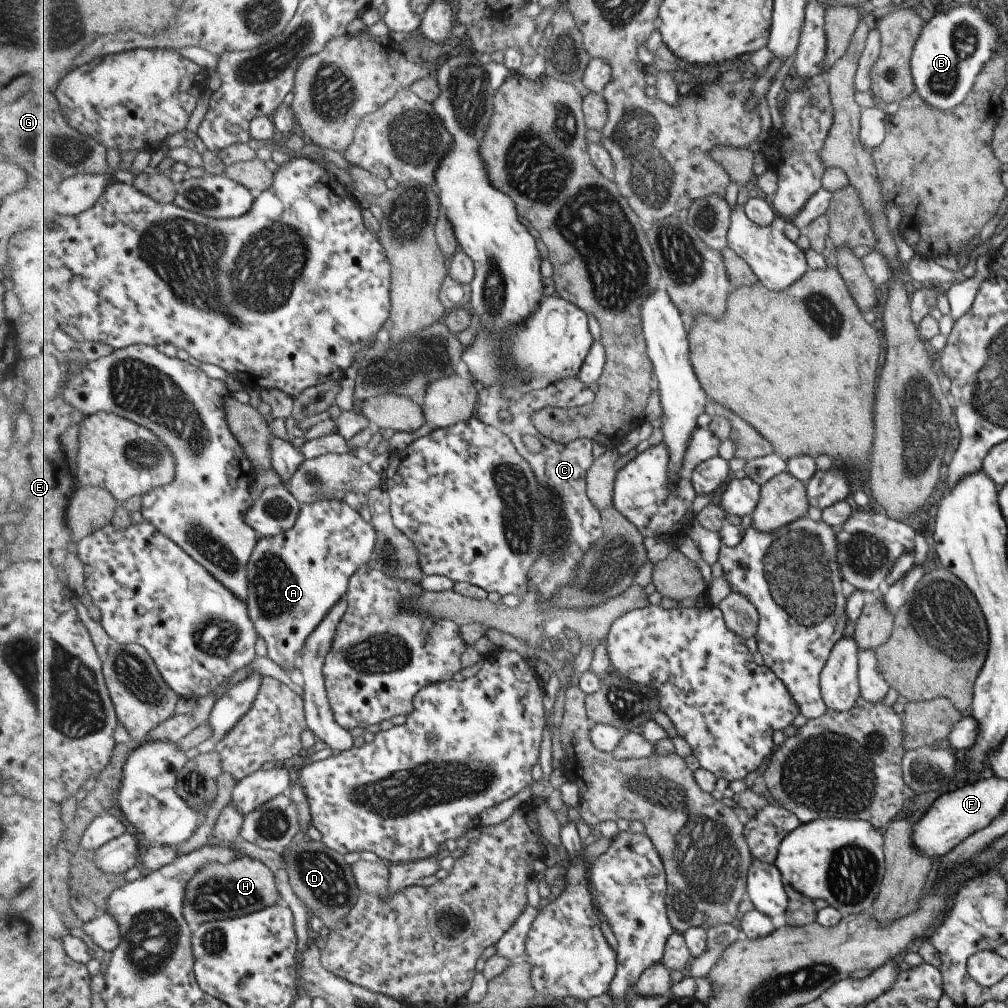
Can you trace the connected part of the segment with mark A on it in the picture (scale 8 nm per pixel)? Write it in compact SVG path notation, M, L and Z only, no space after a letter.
M341 499L303 504L295 527L275 537L260 537L248 563L248 610L256 632L268 647L268 657L291 673L299 669L300 657L307 640L321 625L325 616L348 594L352 577L365 564L375 559L378 535L372 522L367 522L355 508Z

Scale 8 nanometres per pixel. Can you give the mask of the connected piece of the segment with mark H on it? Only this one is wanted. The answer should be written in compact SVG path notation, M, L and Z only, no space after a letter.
M238 855L228 864L209 862L189 880L184 899L184 918L189 920L191 930L197 931L203 924L243 917L277 903L283 903L283 900L273 872L259 860Z

